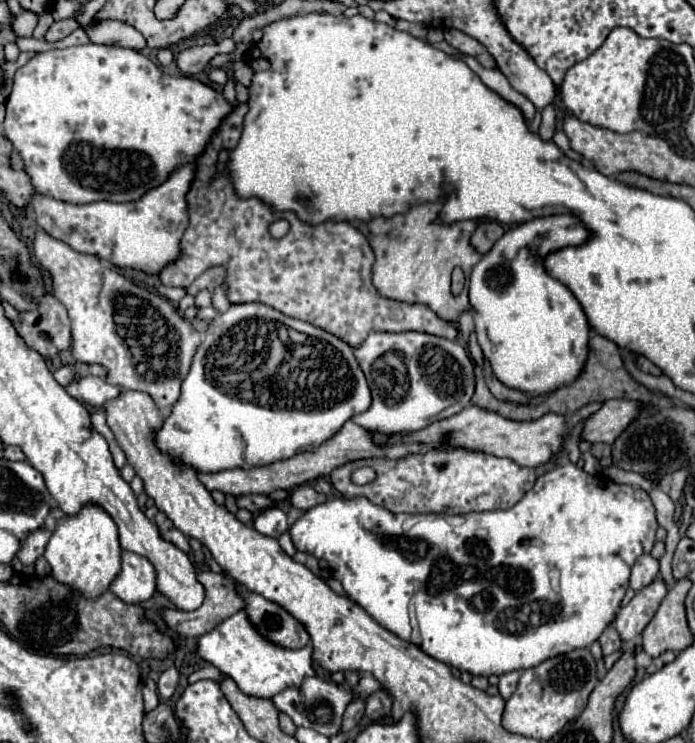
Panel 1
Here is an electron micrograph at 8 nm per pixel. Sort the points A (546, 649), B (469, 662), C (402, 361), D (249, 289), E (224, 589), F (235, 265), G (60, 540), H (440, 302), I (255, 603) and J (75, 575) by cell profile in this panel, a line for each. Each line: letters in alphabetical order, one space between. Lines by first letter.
A B
C
D F
E
G J
H
I

